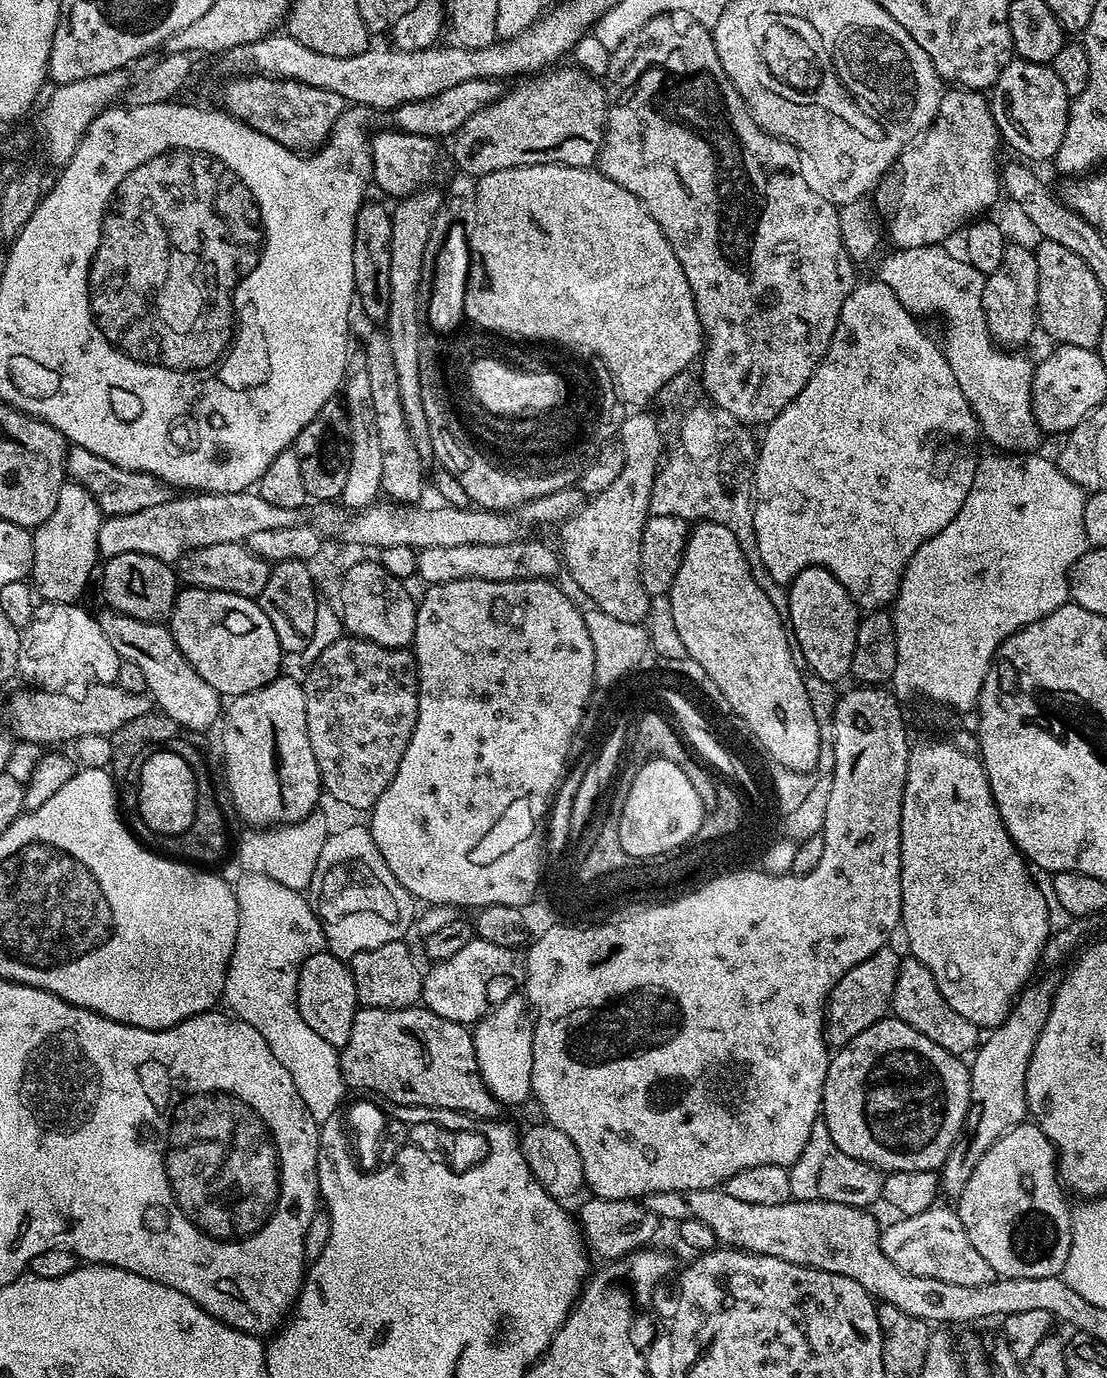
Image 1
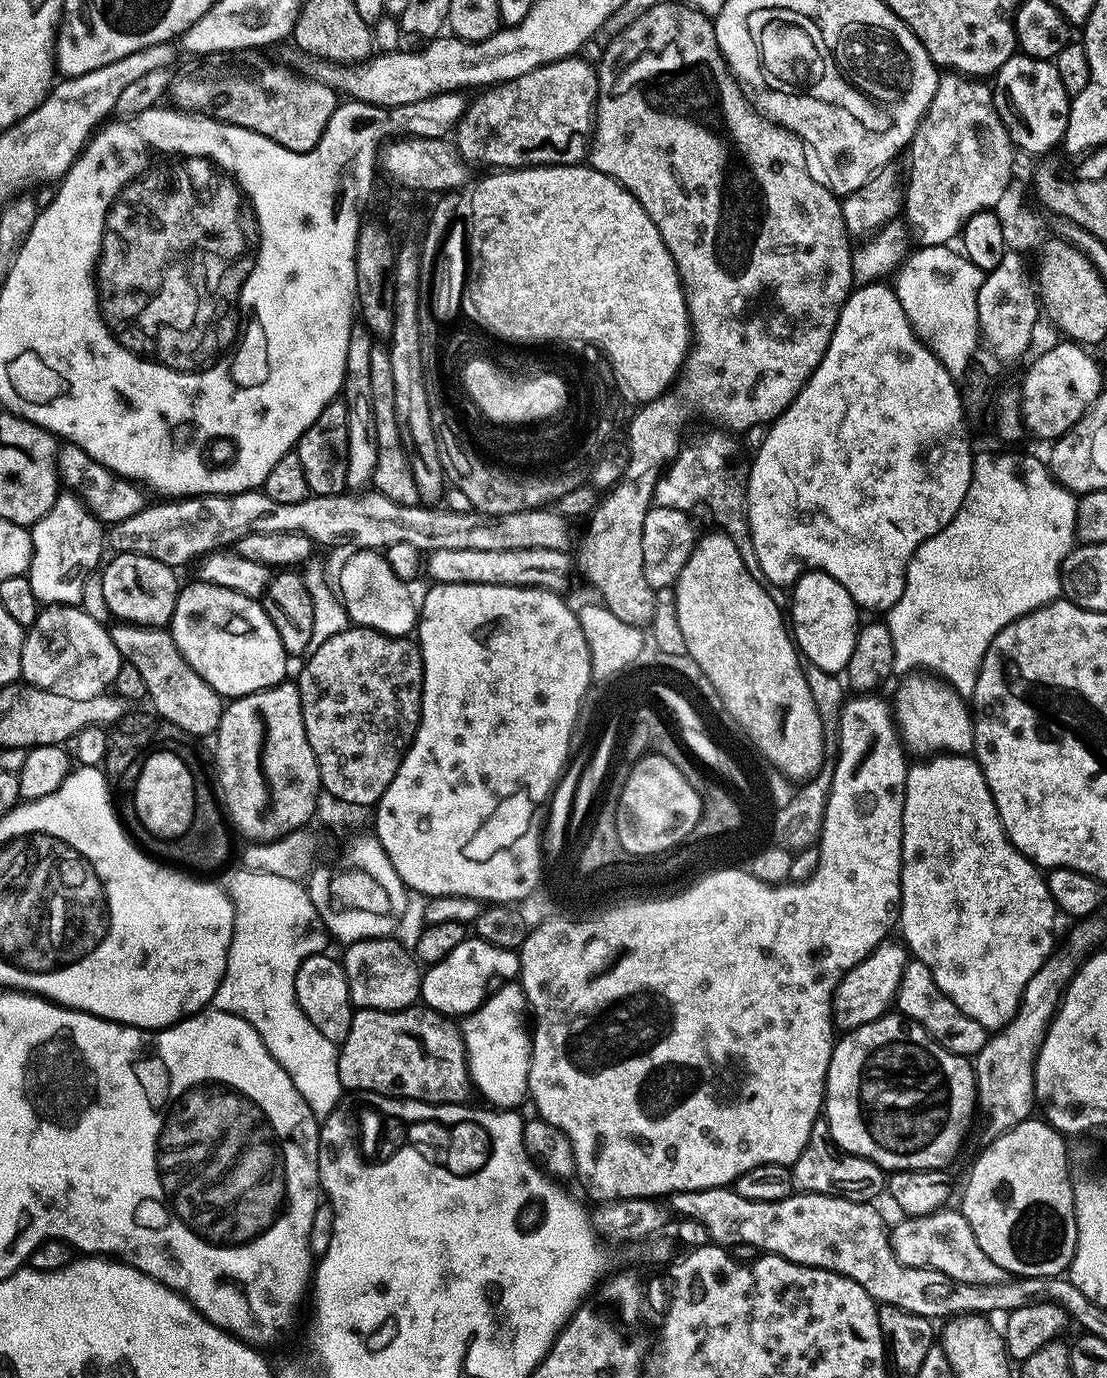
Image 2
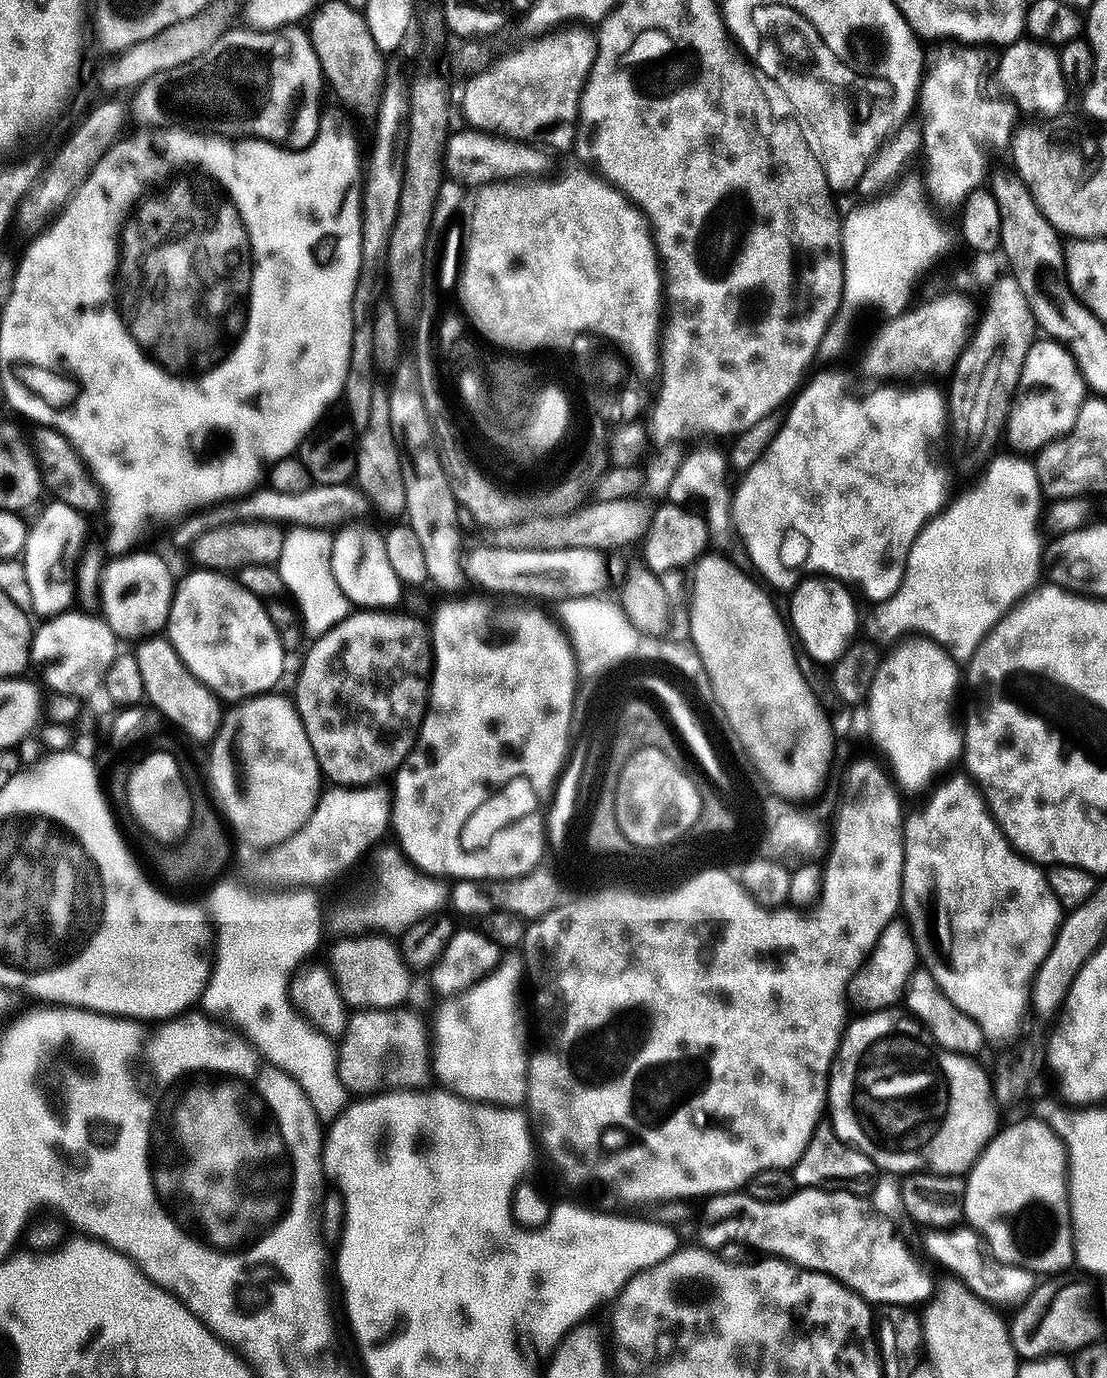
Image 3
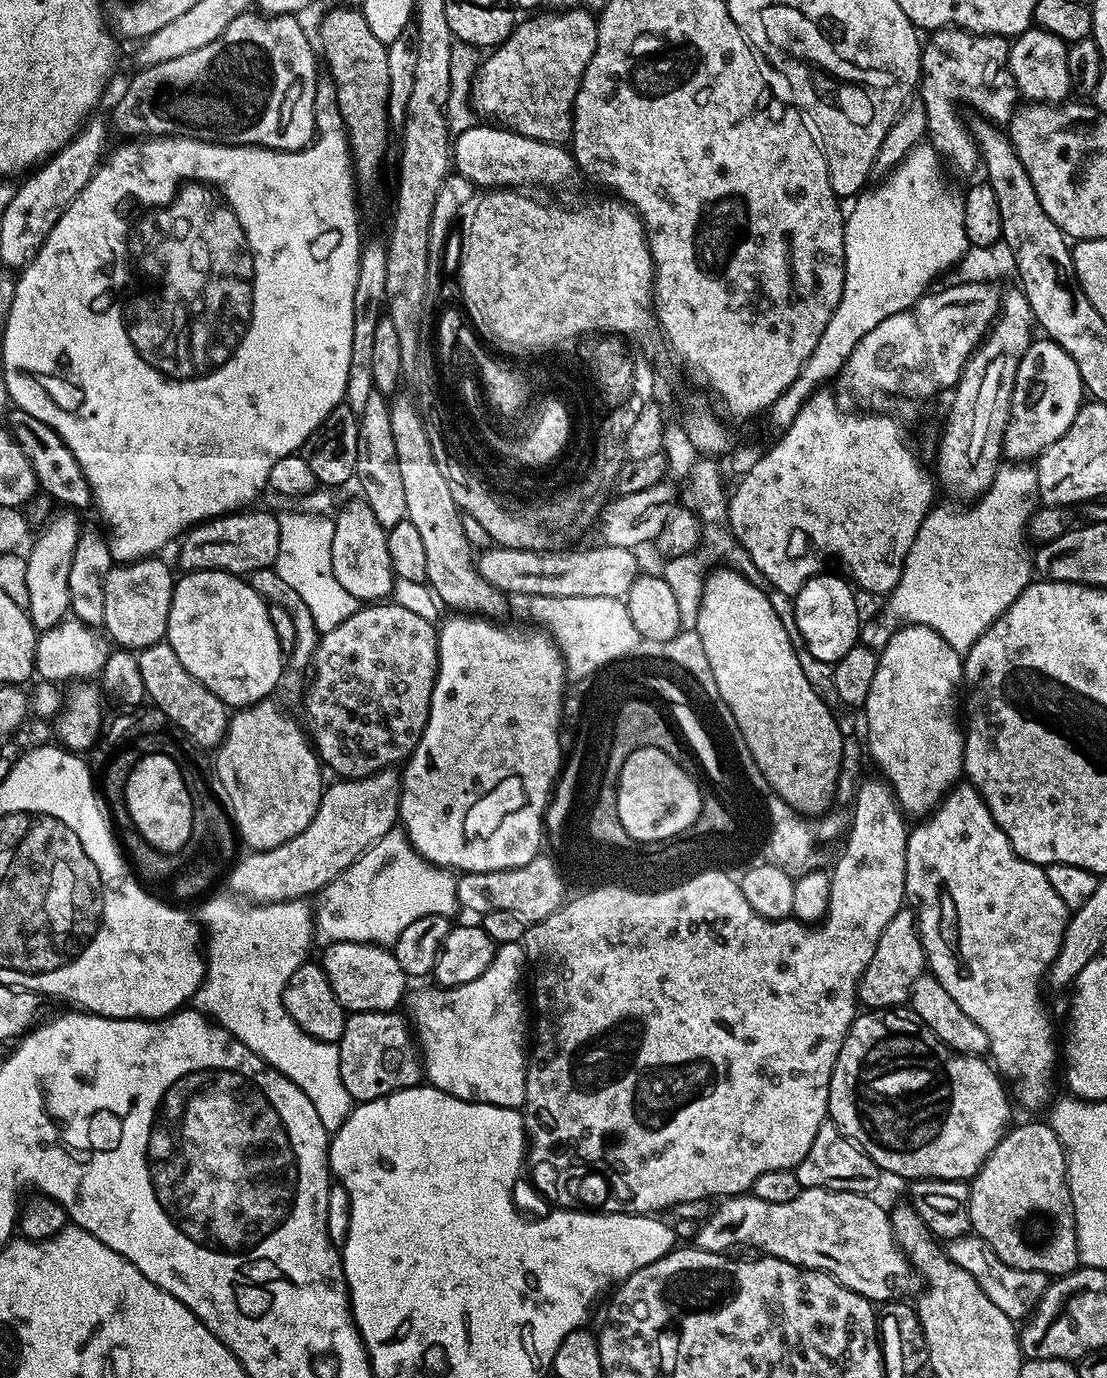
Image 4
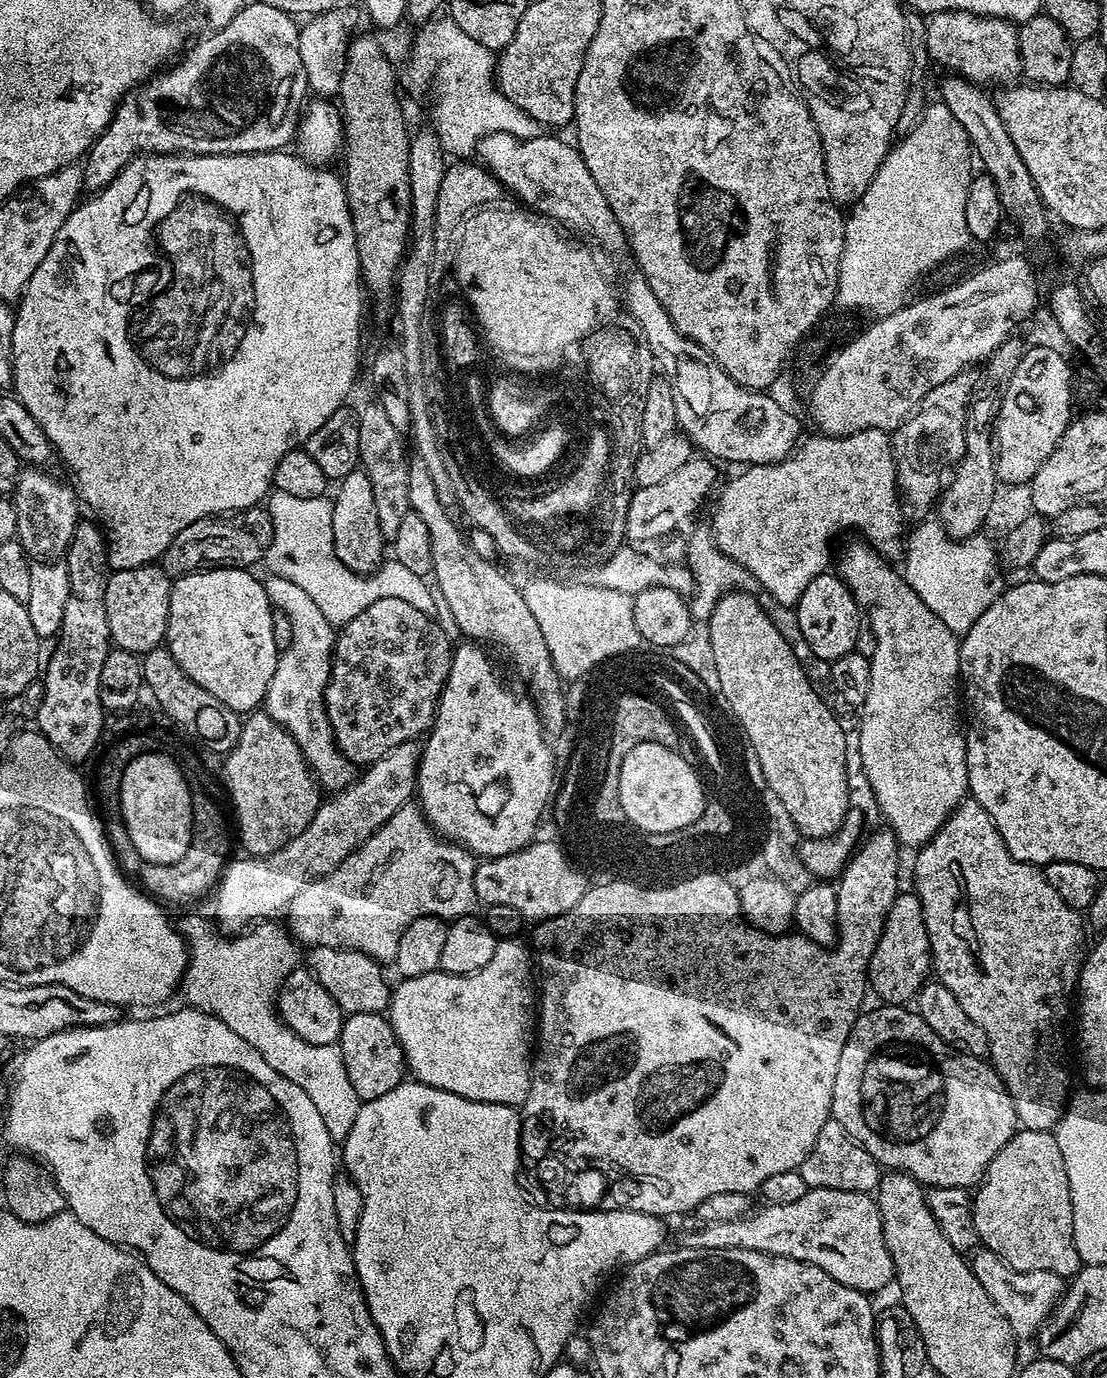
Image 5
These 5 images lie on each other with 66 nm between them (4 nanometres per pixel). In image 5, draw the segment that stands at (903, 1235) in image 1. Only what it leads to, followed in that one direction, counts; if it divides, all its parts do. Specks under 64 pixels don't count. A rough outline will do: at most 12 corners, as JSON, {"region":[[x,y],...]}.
{"region":[[987,1250],[970,1263],[1018,1338],[1035,1337],[1065,1277],[1019,1272]]}

